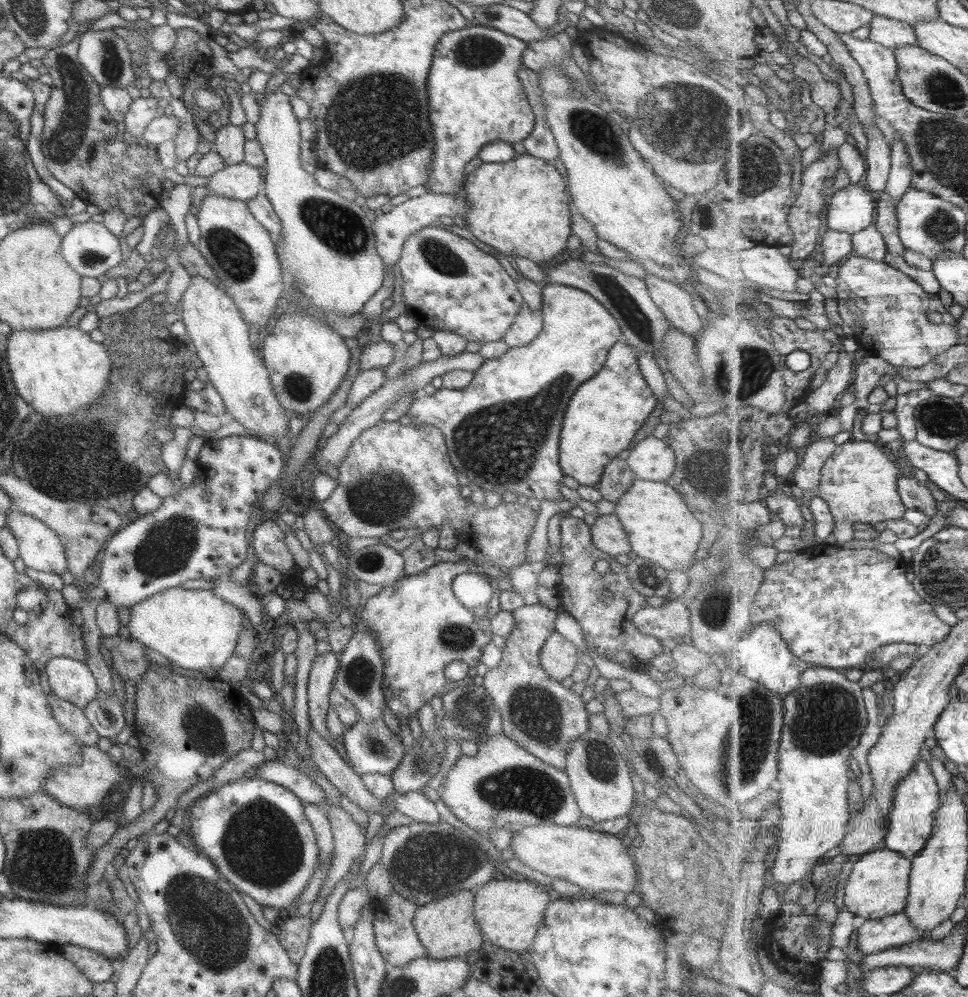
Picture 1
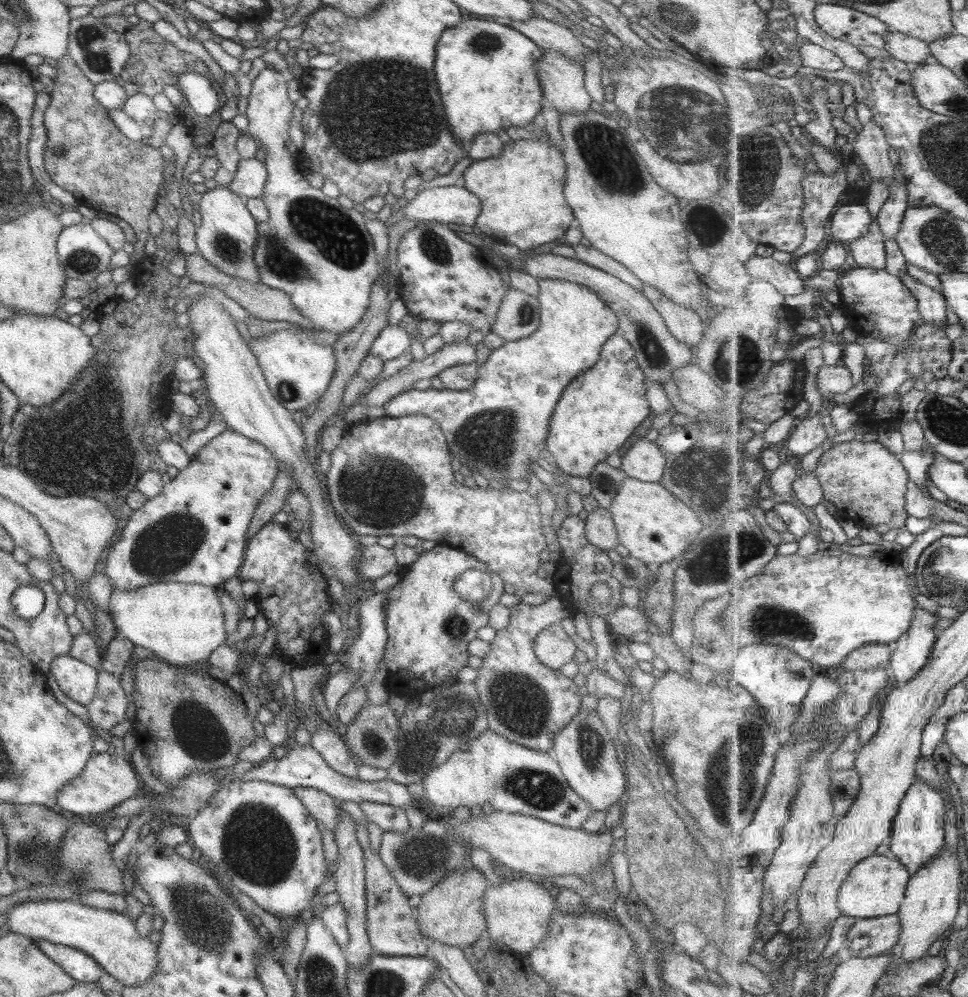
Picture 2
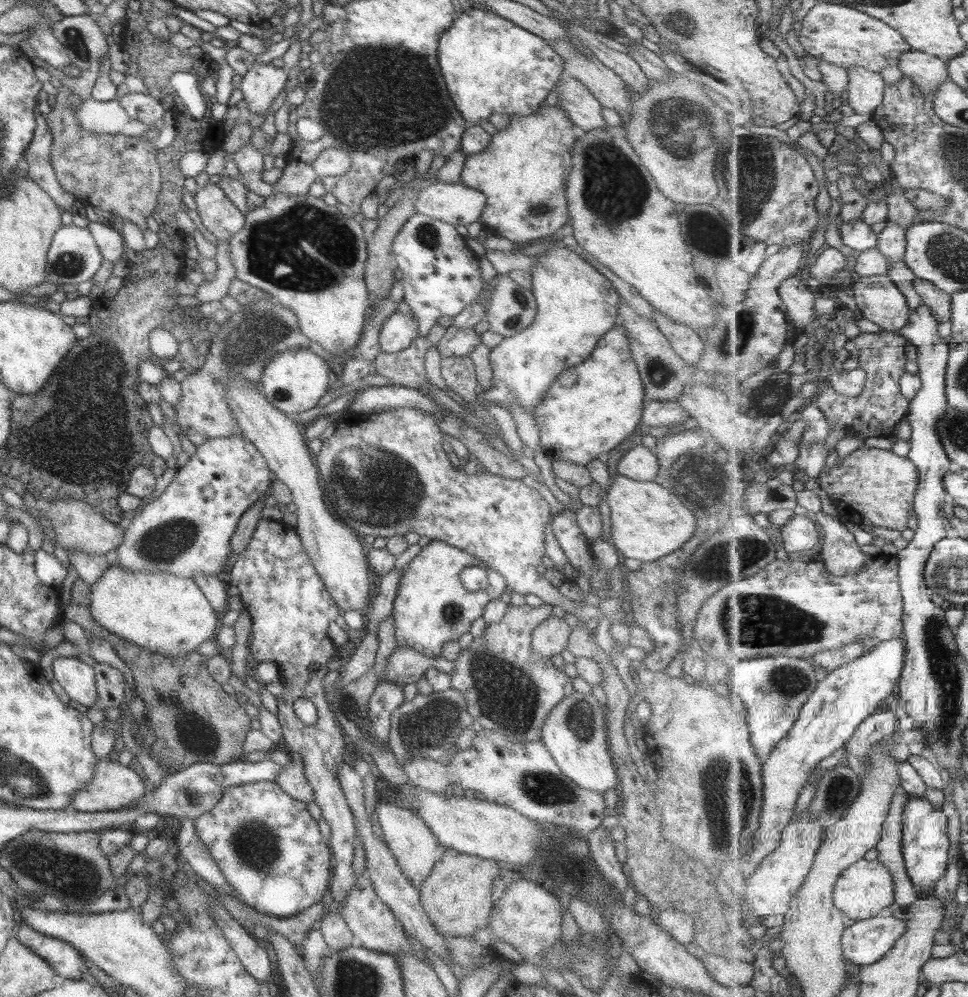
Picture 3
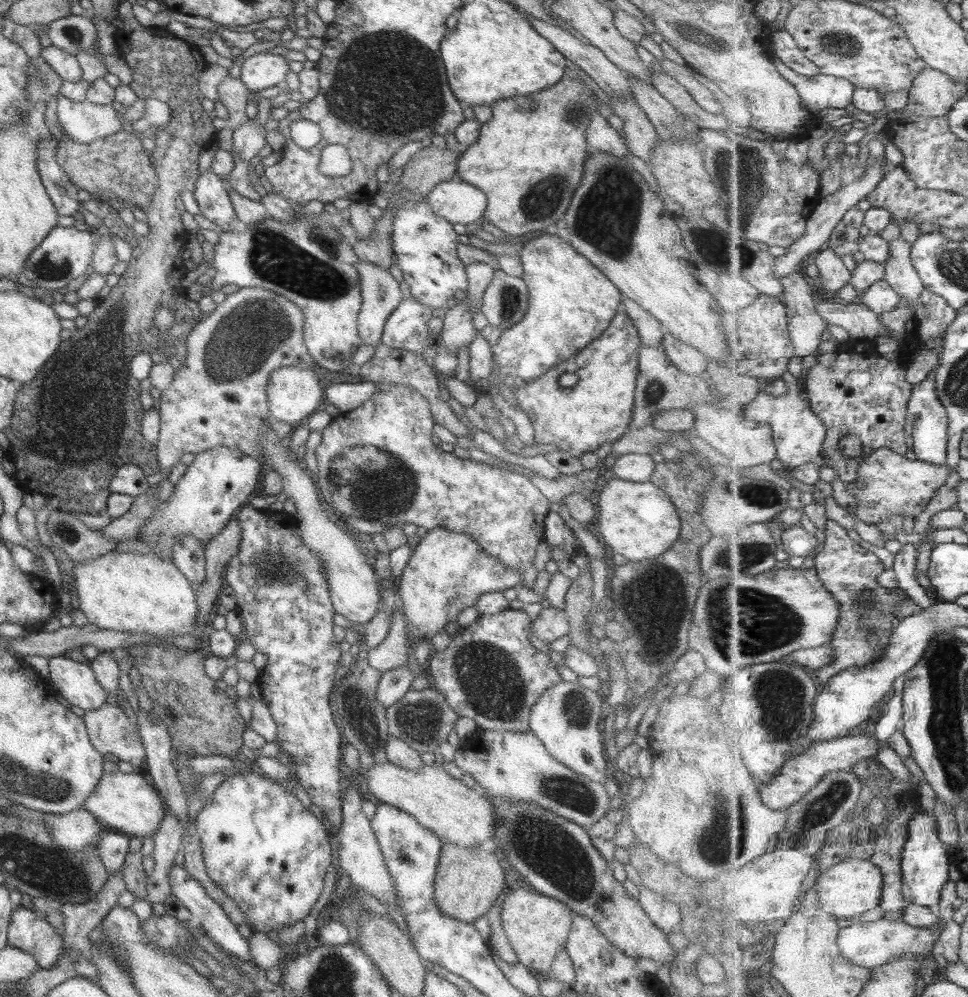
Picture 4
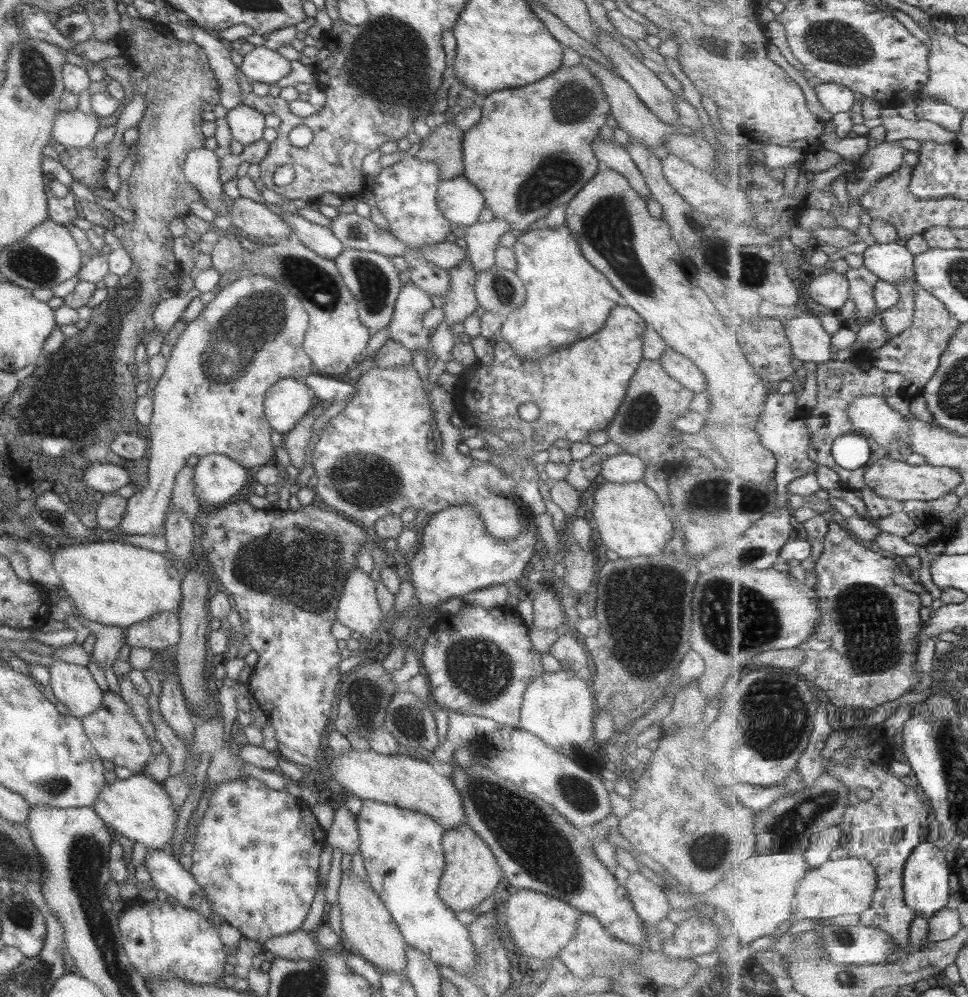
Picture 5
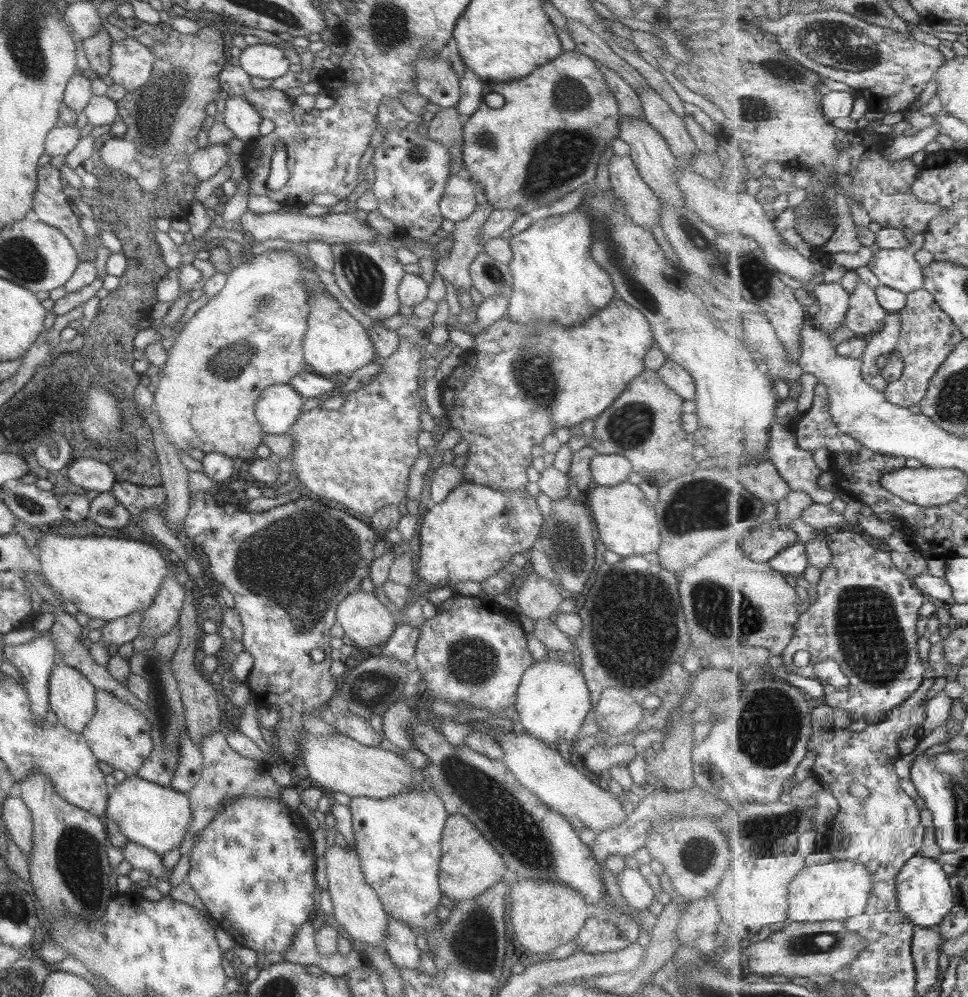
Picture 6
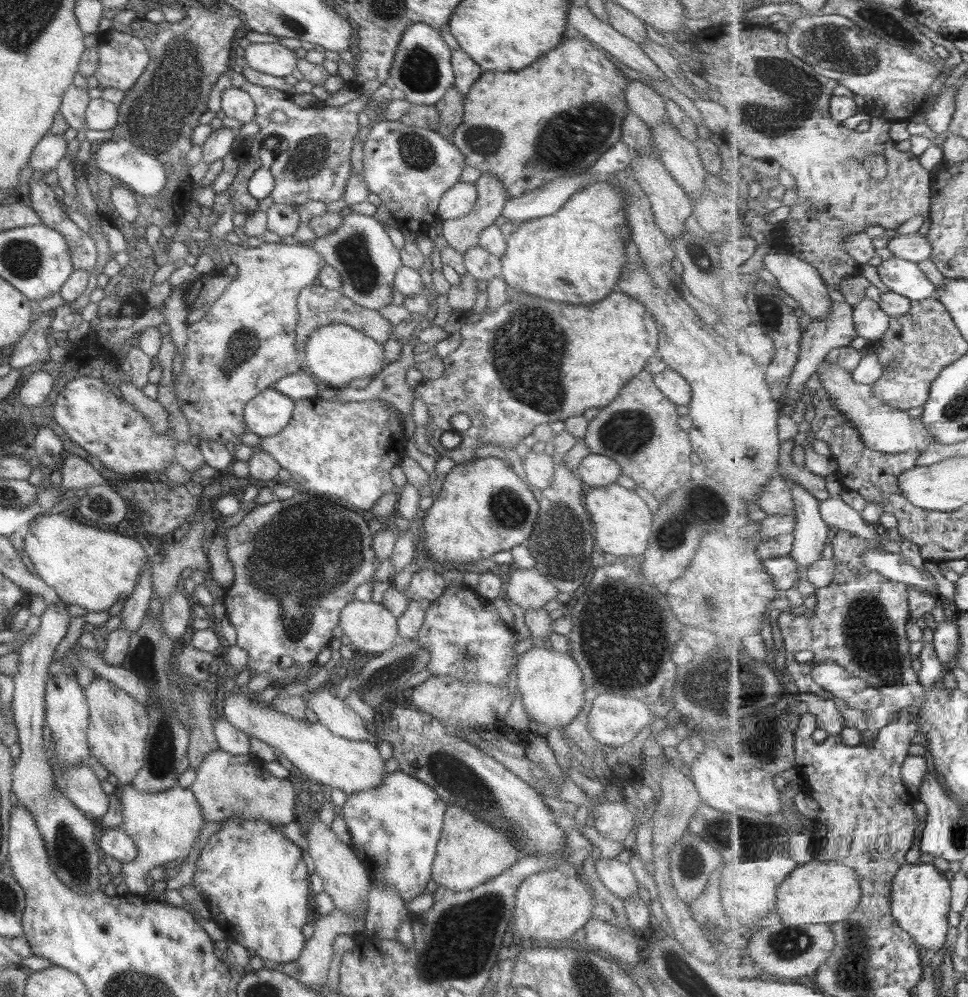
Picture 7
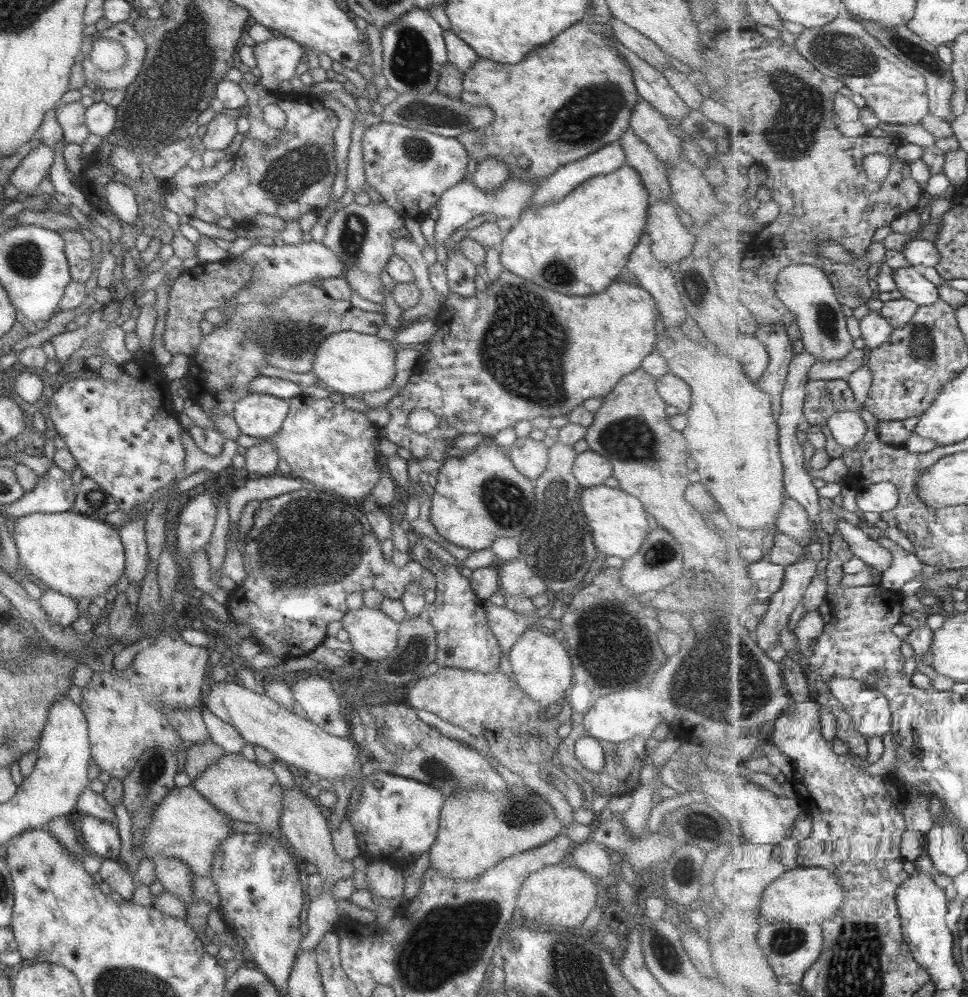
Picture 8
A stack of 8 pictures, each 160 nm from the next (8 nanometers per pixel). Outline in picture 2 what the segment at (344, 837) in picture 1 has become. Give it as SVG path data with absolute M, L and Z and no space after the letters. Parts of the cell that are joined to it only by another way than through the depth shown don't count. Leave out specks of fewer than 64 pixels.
M295 787L291 789L293 795L301 802L309 816L321 822L326 830L333 832L339 820L339 802L330 798L326 793L311 789Z

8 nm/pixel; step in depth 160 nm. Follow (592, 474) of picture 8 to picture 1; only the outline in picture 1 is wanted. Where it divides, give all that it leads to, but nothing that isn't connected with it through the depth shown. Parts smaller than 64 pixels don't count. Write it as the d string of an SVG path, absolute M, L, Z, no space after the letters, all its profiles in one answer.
M652 435L637 442L624 461L637 479L653 482L667 480L675 468L673 451Z

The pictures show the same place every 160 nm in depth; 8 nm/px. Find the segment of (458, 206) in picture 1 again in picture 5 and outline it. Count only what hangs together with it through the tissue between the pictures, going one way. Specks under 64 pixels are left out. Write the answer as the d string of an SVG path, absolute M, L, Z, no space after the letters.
M463 176L441 180L436 186L436 205L439 212L458 226L471 226L484 206L484 198Z

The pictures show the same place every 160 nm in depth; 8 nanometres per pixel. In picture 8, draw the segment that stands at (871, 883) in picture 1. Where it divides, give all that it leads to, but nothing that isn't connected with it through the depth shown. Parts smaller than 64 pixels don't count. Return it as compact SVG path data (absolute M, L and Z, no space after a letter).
M796 866L788 870L783 876L769 884L763 893L759 912L764 923L792 923L796 927L809 924L823 924L824 920L831 920L843 904L846 903L845 887L841 878L832 870L821 867Z

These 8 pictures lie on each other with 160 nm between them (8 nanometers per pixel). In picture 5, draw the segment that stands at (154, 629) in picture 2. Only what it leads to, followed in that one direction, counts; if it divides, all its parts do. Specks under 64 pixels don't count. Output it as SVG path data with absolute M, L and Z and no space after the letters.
M102 541L87 544L53 545L51 568L61 581L61 588L73 600L75 614L89 622L103 626L127 628L143 622L160 612L177 613L181 600L180 582L182 576L172 566L173 560L166 554L149 552L120 542Z

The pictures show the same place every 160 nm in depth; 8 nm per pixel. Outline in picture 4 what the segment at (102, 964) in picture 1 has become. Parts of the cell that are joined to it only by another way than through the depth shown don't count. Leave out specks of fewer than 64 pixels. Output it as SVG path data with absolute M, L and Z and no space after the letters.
M25 901L9 916L6 944L32 956L38 968L51 968L60 959L63 941L60 934Z

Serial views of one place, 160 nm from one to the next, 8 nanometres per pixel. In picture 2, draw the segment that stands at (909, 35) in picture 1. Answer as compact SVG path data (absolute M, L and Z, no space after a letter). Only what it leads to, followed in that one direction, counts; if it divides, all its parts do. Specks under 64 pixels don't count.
M899 31L890 32L884 48L891 57L916 64L916 66L933 60L928 42Z

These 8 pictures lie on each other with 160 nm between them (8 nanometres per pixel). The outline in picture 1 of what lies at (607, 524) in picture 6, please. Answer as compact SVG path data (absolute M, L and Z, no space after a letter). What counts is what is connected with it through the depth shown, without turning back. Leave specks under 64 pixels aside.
M636 478L614 504L611 514L620 522L630 550L637 557L653 562L665 572L678 570L685 574L691 565L697 565L693 554L697 551L700 539L708 536L705 521L665 481L653 482Z

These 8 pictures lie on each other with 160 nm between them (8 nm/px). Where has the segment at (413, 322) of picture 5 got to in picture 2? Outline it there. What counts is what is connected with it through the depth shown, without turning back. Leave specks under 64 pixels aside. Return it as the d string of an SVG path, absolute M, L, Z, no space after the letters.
M398 325L385 326L369 348L368 355L377 357L381 363L393 360L410 348L409 335Z

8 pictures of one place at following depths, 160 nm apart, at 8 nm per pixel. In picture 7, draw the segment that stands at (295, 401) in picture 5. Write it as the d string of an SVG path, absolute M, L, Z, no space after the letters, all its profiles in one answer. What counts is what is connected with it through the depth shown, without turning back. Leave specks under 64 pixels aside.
M275 389L258 392L242 408L243 422L247 432L256 438L275 435L290 420L294 400Z

